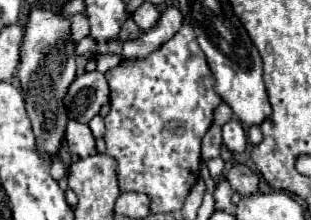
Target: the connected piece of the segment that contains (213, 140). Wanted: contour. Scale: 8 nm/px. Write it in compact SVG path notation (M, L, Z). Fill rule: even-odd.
M211 124L211 128L207 130L207 134L203 136L203 142L201 142L201 156L205 160L209 160L219 154L221 154L221 126Z

